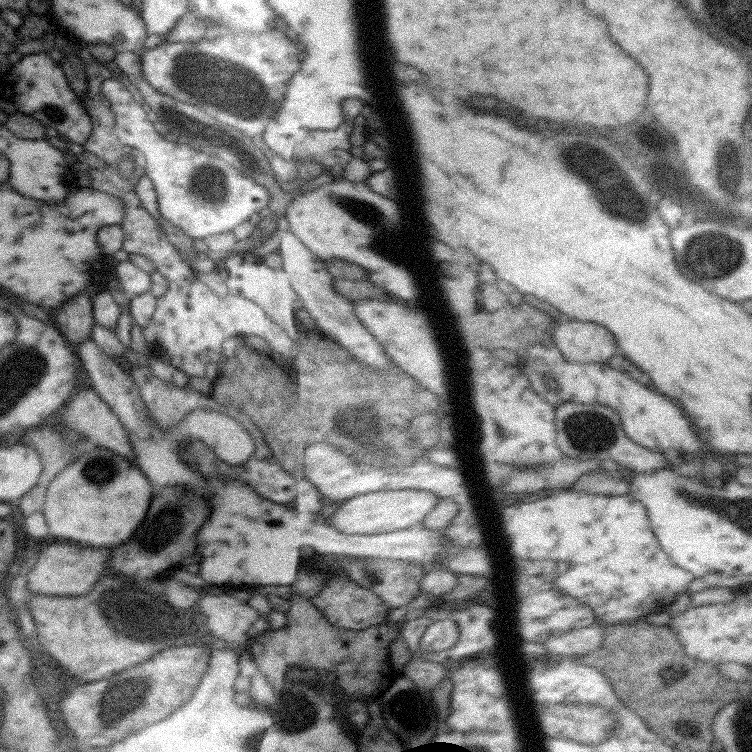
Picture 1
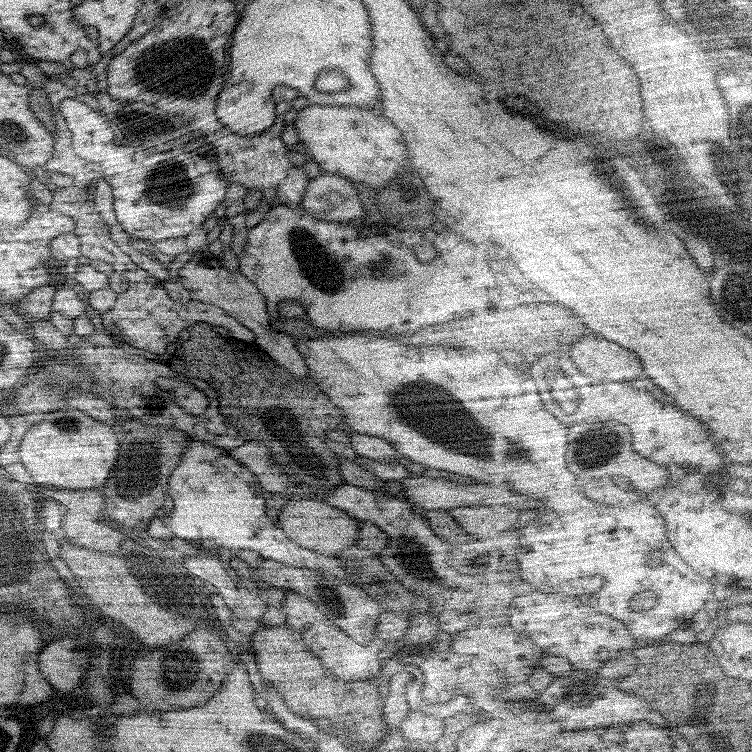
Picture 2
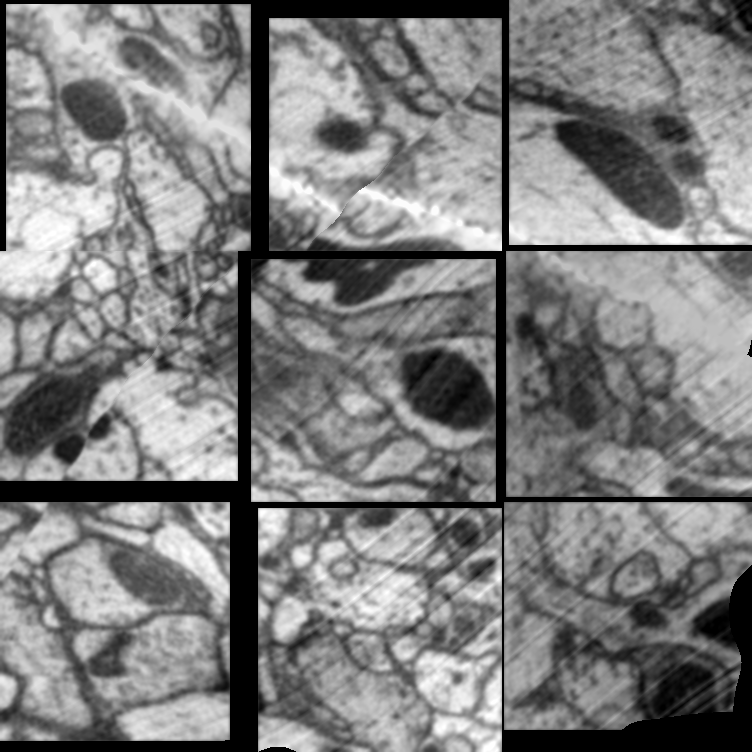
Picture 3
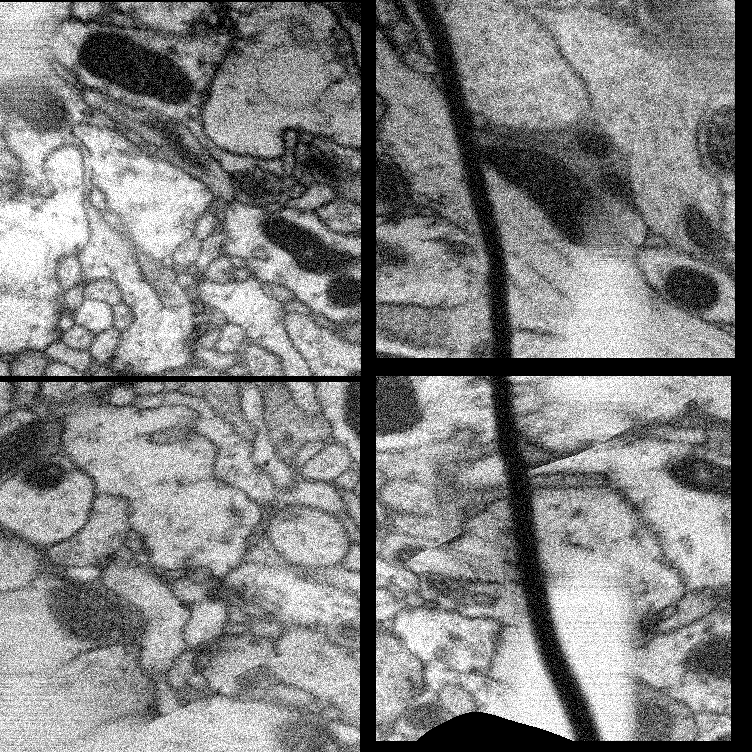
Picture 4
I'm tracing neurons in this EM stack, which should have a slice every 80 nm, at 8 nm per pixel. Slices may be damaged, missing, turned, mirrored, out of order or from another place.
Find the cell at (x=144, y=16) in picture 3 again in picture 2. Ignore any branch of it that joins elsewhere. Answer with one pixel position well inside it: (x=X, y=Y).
(x=116, y=15)

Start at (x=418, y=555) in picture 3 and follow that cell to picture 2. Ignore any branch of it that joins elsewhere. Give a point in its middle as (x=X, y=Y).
(x=313, y=525)

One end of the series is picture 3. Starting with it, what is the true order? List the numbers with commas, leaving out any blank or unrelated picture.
3, 4, 1, 2

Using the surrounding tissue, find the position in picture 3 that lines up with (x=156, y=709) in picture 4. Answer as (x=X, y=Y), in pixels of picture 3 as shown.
(x=262, y=699)

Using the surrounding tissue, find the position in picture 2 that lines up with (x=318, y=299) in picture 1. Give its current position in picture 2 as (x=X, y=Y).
(x=264, y=333)

